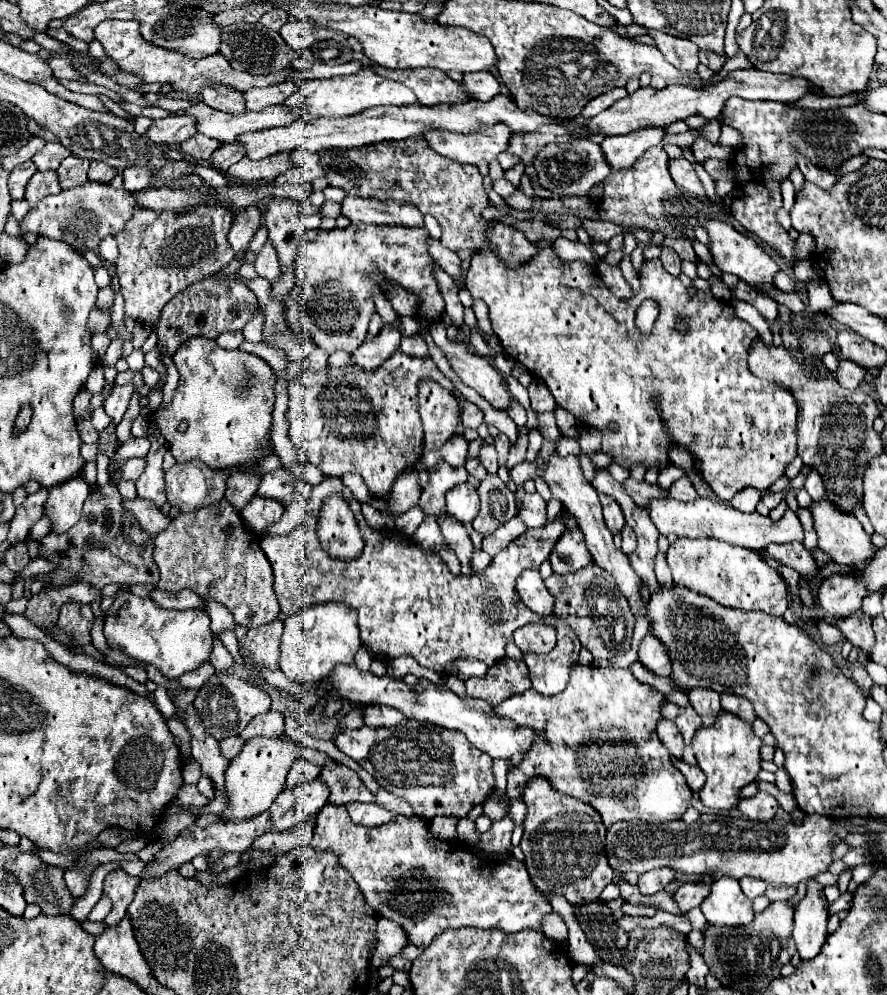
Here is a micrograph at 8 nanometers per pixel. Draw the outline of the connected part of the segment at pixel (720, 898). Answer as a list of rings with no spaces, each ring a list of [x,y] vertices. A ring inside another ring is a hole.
[[[732,878],[714,880],[712,892],[700,910],[712,926],[744,926],[754,920],[752,900],[744,896],[740,884]]]

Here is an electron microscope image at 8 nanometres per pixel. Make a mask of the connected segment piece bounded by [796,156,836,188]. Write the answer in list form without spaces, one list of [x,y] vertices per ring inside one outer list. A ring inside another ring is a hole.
[[[798,156],[796,164],[808,182],[814,182],[820,188],[832,188],[836,184],[836,174],[812,164],[812,160],[808,160],[806,156]]]

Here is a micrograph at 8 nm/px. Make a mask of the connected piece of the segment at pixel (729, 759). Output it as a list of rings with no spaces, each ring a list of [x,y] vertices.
[[[720,712],[714,726],[700,728],[692,740],[700,770],[706,774],[706,784],[700,790],[700,802],[710,810],[732,810],[740,802],[740,788],[752,784],[760,772],[762,740],[740,718]]]

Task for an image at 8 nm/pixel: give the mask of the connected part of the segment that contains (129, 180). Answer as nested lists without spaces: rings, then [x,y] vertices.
[[[132,166],[124,170],[124,186],[128,190],[144,190],[150,186],[150,176],[148,176],[148,168],[140,168],[140,166]]]

